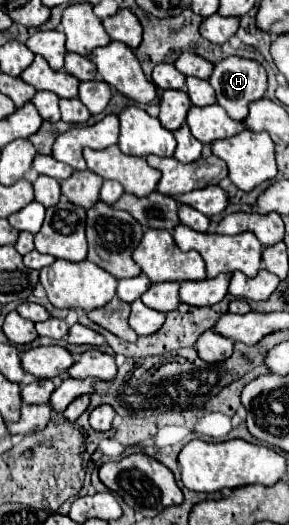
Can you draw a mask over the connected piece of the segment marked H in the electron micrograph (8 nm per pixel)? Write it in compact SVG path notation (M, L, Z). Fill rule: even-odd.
M235 55L215 65L209 83L217 93L217 103L237 121L243 121L249 103L261 99L267 91L265 69L257 61Z

